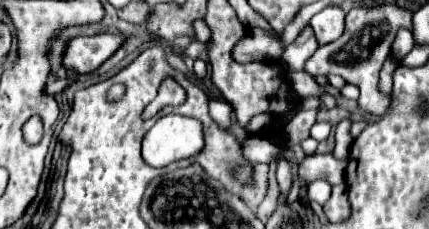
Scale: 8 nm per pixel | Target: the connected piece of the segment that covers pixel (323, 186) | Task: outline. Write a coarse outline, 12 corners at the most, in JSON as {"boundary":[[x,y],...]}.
{"boundary":[[314,180],[308,186],[308,196],[318,204],[330,198],[330,184]]}

